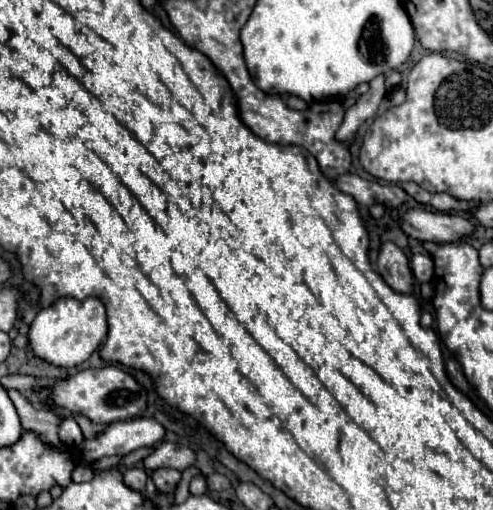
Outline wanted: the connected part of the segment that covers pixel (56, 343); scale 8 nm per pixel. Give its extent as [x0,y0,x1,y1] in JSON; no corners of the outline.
[28,298,106,368]

